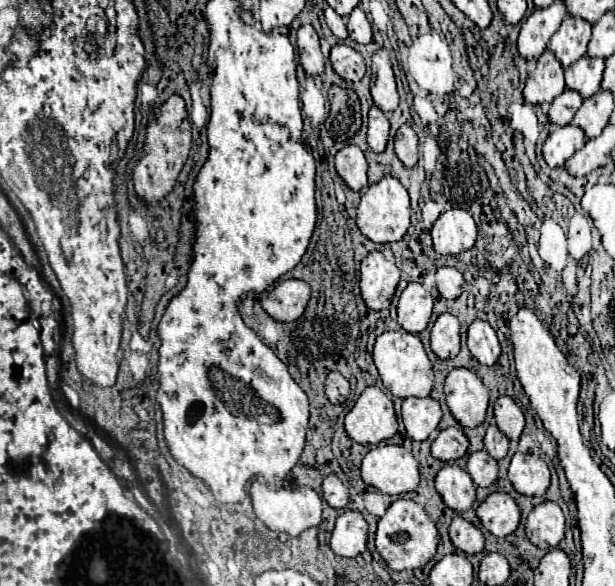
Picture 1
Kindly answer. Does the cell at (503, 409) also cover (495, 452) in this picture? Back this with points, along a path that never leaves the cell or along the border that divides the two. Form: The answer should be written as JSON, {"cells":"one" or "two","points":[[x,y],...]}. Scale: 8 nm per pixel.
{"cells":"two","points":[[495,423],[495,425],[498,425],[498,428],[500,428],[500,430],[504,432],[504,434],[506,434],[506,436],[511,441]]}

